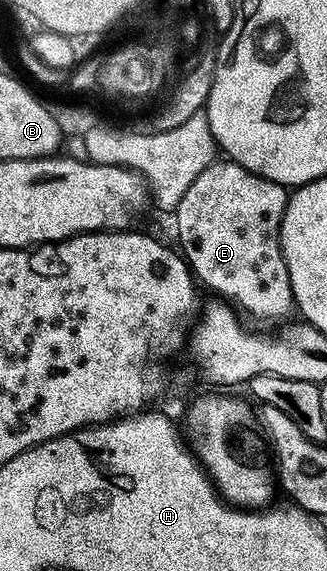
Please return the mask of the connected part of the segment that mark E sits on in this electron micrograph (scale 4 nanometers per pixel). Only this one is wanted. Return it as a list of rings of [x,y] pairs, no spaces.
[[[218,159],[196,176],[180,199],[176,210],[178,217],[176,245],[194,277],[202,285],[206,284],[212,292],[219,293],[222,296],[219,298],[225,299],[235,310],[243,314],[251,313],[262,321],[278,321],[292,312],[289,304],[274,305],[274,293],[284,295],[290,293],[288,267],[284,263],[280,243],[280,227],[287,200],[287,186],[264,179],[240,167],[235,161]]]

